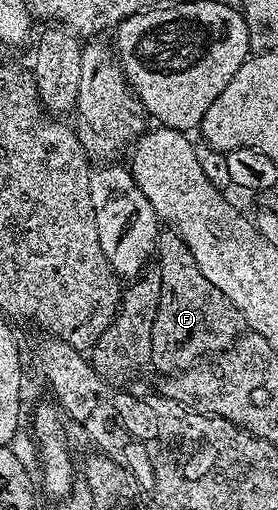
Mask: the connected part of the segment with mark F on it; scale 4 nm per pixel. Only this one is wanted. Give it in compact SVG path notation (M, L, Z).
M168 228L159 235L154 258L160 261L160 299L152 325L156 363L166 370L177 369L182 373L205 356L215 356L235 346L237 338L246 330L242 312L202 276L202 268L198 268L194 256L190 256L190 248L186 248L175 230Z

